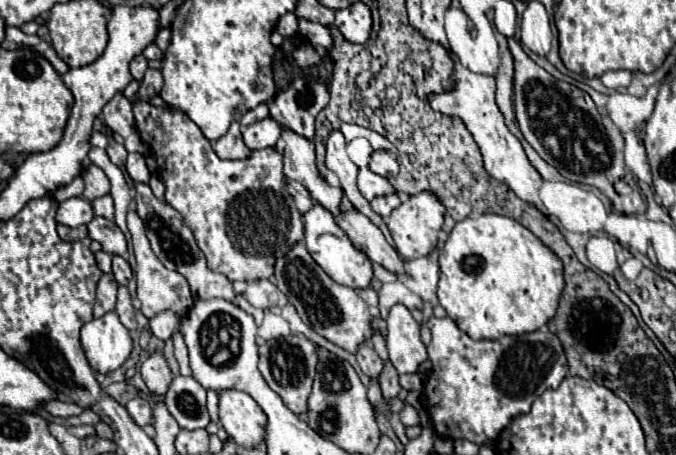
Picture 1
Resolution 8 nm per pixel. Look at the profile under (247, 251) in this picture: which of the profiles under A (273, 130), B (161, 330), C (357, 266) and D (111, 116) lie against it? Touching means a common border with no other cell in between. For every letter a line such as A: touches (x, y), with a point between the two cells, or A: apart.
A: touches (263, 148)
B: apart
C: touches (303, 227)
D: touches (134, 120)

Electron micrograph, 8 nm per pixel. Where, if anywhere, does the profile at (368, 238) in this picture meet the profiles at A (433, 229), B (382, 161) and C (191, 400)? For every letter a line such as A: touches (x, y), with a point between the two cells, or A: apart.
A: touches (398, 253)
B: apart
C: apart

